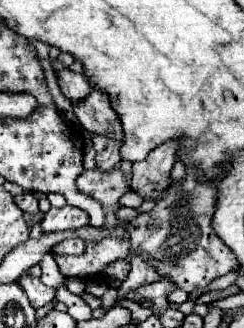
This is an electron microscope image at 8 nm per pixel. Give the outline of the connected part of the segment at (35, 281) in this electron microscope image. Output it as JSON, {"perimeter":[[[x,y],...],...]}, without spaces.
{"perimeter":[[[22,273],[22,277],[18,279],[18,285],[22,285],[24,293],[28,295],[30,303],[34,305],[34,309],[44,307],[46,303],[50,303],[56,295],[56,289],[46,287],[38,277],[32,277],[30,273]]]}

